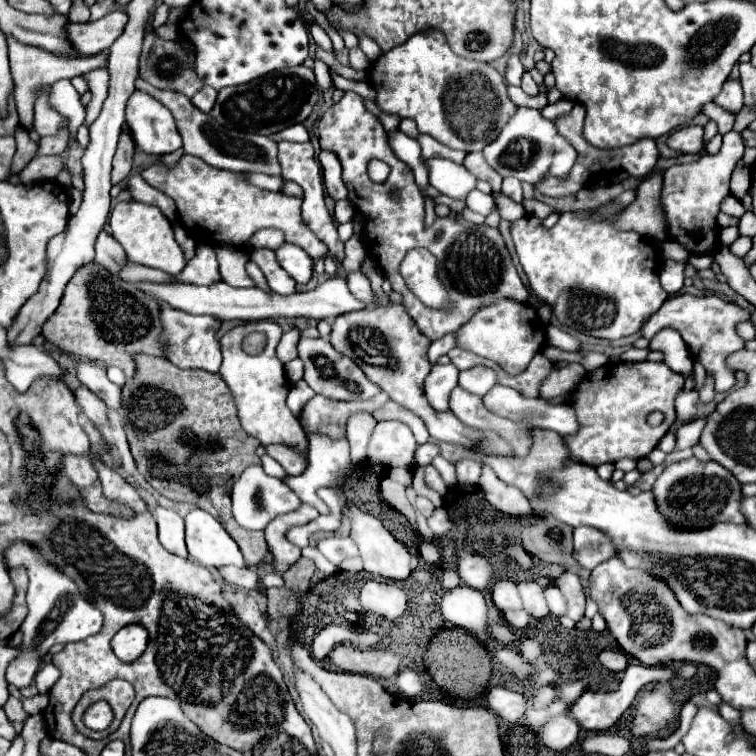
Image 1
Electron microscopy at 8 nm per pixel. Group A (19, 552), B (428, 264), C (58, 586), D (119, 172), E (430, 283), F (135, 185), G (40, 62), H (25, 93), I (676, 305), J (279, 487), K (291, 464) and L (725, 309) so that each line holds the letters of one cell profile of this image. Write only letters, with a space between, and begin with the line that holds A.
A C
B E
D
F
G H
I L
J
K

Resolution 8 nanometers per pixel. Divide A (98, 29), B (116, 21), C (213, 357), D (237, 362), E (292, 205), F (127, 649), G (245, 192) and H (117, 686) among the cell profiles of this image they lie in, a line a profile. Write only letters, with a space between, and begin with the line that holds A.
A B
C
D
E G
F
H

